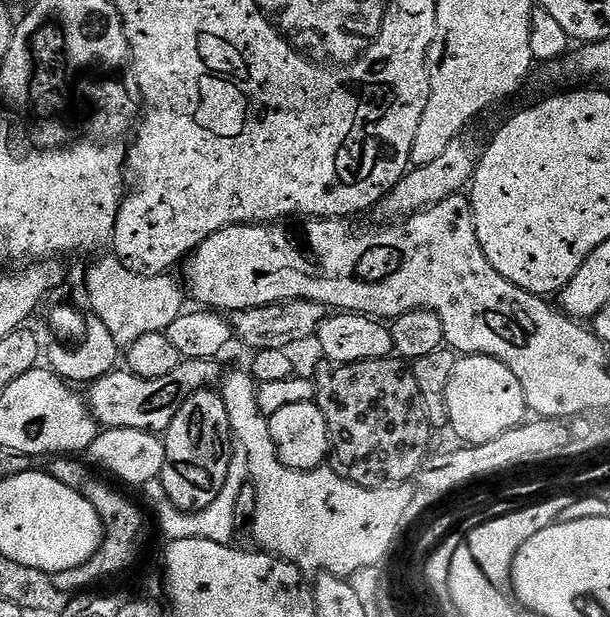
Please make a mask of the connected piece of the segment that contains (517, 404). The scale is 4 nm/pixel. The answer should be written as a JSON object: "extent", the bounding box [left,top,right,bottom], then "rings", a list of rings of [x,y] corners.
{"extent":[444,355,528,445],"rings":[[[466,355],[457,358],[450,385],[446,385],[444,402],[446,420],[464,445],[489,443],[507,430],[519,427],[526,419],[528,406],[522,393],[522,384],[502,361],[489,355]]]}

